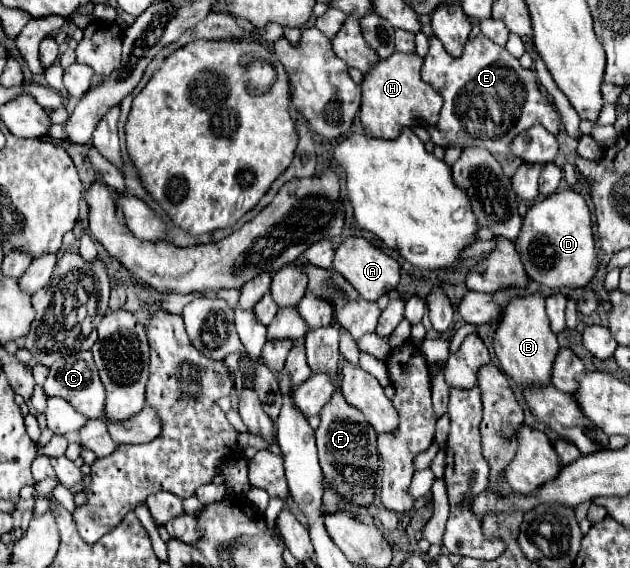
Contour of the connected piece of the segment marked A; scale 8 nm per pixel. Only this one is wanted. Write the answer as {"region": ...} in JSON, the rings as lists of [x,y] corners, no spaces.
{"region":[[[364,237],[344,239],[344,243],[336,249],[334,269],[342,273],[342,277],[346,277],[366,301],[376,301],[380,295],[394,291],[400,281],[400,265],[392,257],[388,257],[384,251],[374,247],[370,241],[366,241]]]}

